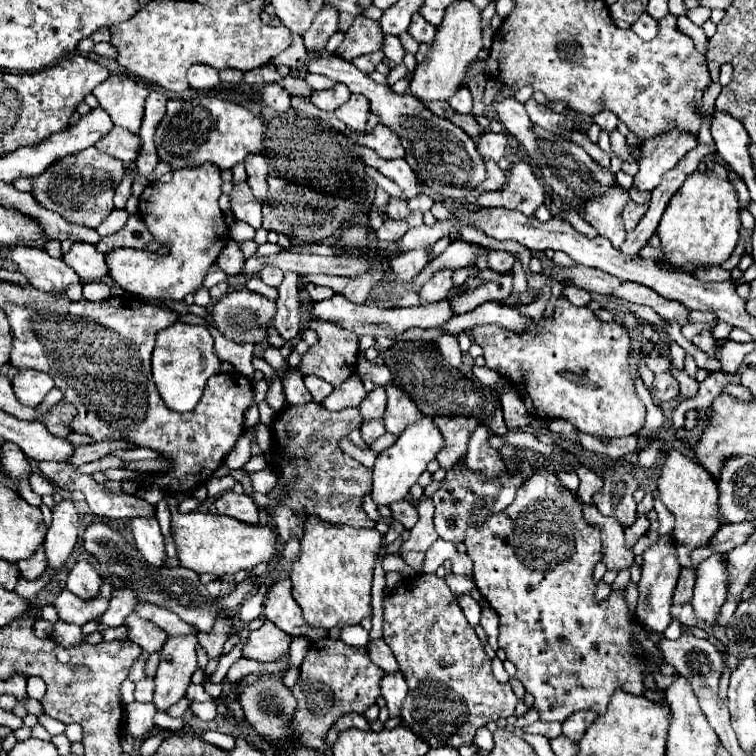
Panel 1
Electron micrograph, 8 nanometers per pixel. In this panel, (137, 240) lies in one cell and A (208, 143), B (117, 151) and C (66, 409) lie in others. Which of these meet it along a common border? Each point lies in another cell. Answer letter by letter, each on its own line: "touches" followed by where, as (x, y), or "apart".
A: apart
B: apart
C: apart

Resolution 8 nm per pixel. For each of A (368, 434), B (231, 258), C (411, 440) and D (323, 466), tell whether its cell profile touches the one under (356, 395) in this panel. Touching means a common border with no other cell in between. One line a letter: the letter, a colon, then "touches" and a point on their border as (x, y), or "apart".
A: apart
B: apart
C: apart
D: touches (338, 410)

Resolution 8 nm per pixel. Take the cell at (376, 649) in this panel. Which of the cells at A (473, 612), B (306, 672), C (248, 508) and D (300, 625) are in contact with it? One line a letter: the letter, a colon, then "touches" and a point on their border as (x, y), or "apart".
A: apart
B: touches (373, 661)
C: apart
D: apart

